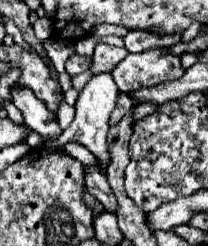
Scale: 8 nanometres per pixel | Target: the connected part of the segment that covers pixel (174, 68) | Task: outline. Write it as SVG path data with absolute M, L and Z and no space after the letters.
M148 49L136 55L126 55L112 71L118 91L130 93L142 87L154 87L164 81L174 81L184 75L178 55L166 49Z

